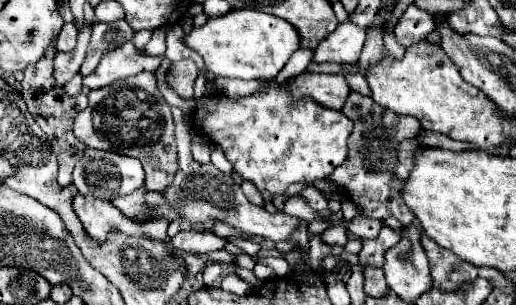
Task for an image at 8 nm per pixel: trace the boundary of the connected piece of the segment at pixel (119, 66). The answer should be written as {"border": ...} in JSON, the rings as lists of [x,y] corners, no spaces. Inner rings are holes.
{"border":[[[123,43],[113,51],[105,51],[97,69],[83,79],[83,85],[89,89],[107,87],[117,79],[125,79],[141,71],[155,71],[159,65],[161,57],[143,55],[133,43]]]}

